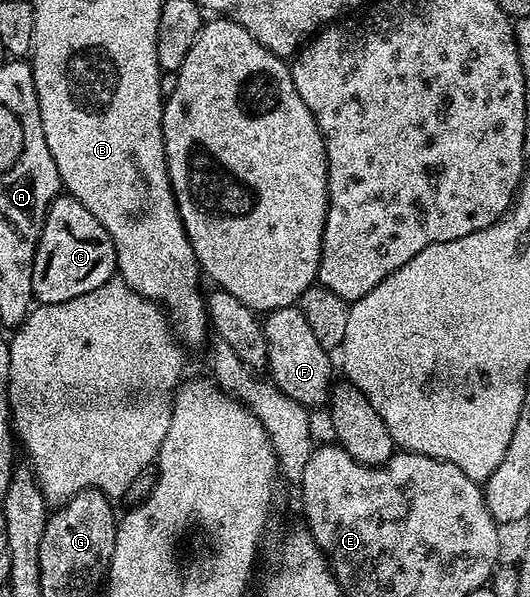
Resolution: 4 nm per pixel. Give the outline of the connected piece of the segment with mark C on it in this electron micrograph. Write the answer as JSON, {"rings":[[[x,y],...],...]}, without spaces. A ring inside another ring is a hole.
{"rings":[[[59,193],[52,201],[36,245],[36,257],[32,265],[32,289],[39,304],[72,301],[72,297],[84,297],[92,289],[100,289],[115,278],[118,258],[108,229],[84,209],[76,197]]]}

